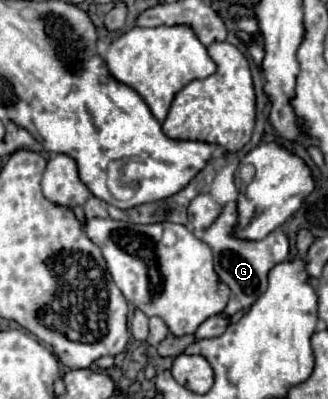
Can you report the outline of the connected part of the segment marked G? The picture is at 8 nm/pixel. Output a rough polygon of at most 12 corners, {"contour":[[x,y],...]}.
{"contour":[[236,203],[204,231],[214,271],[230,289],[222,317],[266,291],[268,271],[286,261],[280,229],[260,241],[234,237]]}

